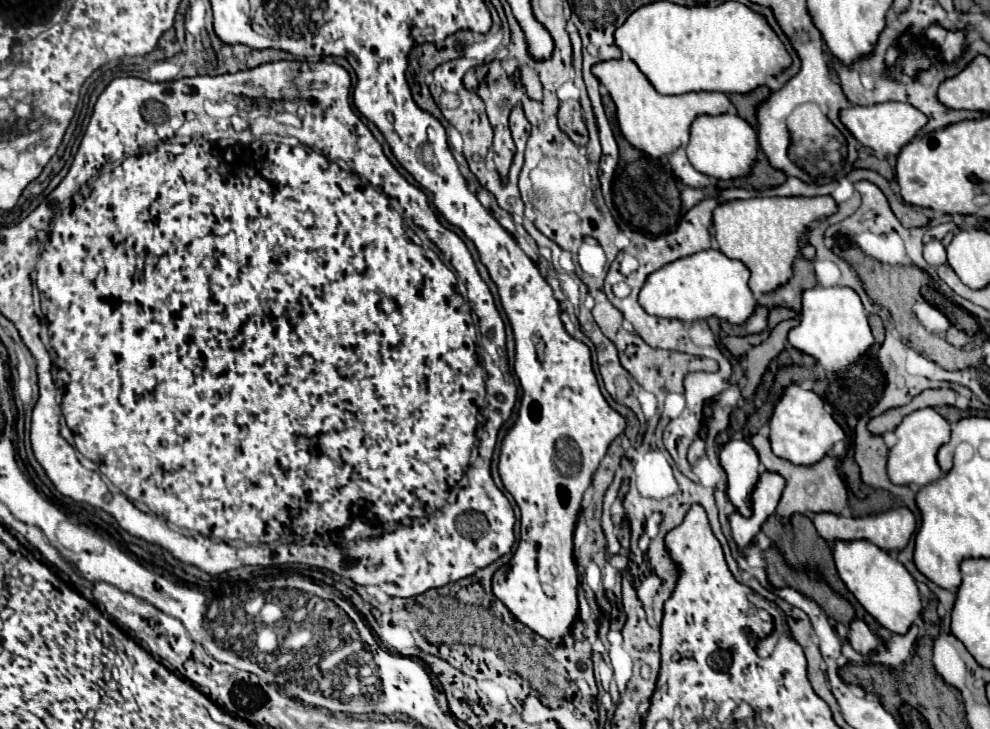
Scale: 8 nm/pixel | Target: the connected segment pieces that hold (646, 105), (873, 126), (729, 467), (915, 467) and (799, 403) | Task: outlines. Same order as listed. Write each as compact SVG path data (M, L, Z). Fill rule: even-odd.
M628 58L604 60L592 66L592 74L608 88L620 122L624 138L638 150L644 150L652 158L670 154L680 146L688 144L690 124L700 114L724 114L730 108L730 100L722 92L686 92L680 96L662 96L650 84L650 80L638 70L638 66Z
M904 102L850 106L840 112L840 120L862 146L872 148L878 156L898 154L902 150L902 146L906 146L916 136L916 132L928 122L928 118L920 110L916 110L912 104L904 104Z
M730 440L720 448L720 464L728 474L728 498L744 516L750 516L748 500L760 468L756 450L746 440Z
M922 408L922 410L908 414L898 424L894 434L896 434L898 442L888 452L888 478L894 484L926 486L928 482L940 478L942 470L936 462L936 452L942 444L946 444L950 440L950 424L934 408Z
M798 384L786 386L770 418L772 452L784 460L790 460L792 464L802 466L816 464L820 458L824 458L832 450L832 446L844 438L844 430L836 424L826 407L824 399L812 390L804 390Z

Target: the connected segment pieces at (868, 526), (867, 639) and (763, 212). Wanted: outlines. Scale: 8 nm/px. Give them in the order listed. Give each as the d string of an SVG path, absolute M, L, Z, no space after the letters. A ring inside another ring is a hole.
M906 506L888 510L888 512L882 512L882 514L876 514L876 516L864 516L864 518L852 518L852 516L832 514L832 512L820 512L820 514L814 514L812 520L814 520L814 526L816 526L818 534L824 540L828 540L828 544L832 544L836 538L840 538L840 540L866 538L872 544L876 544L884 550L890 550L890 552L904 548L908 544L910 536L914 534L914 530L916 530L916 516Z
M854 618L854 620L850 622L848 642L850 642L850 646L852 646L856 652L860 652L860 654L870 654L870 652L876 650L876 644L880 644L878 638L876 638L876 636L870 632L870 628L866 626L866 622L860 620L860 618Z
M786 196L786 198L750 198L730 200L714 208L714 238L718 250L736 258L752 272L750 286L754 294L768 294L784 286L792 276L792 262L800 254L800 232L804 226L836 212L832 196Z

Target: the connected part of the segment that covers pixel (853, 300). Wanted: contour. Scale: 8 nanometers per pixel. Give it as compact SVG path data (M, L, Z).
M814 286L802 292L802 318L800 324L790 330L788 340L794 348L814 356L826 372L850 370L850 366L854 366L874 344L868 314L860 302L860 296L852 288L840 286Z

